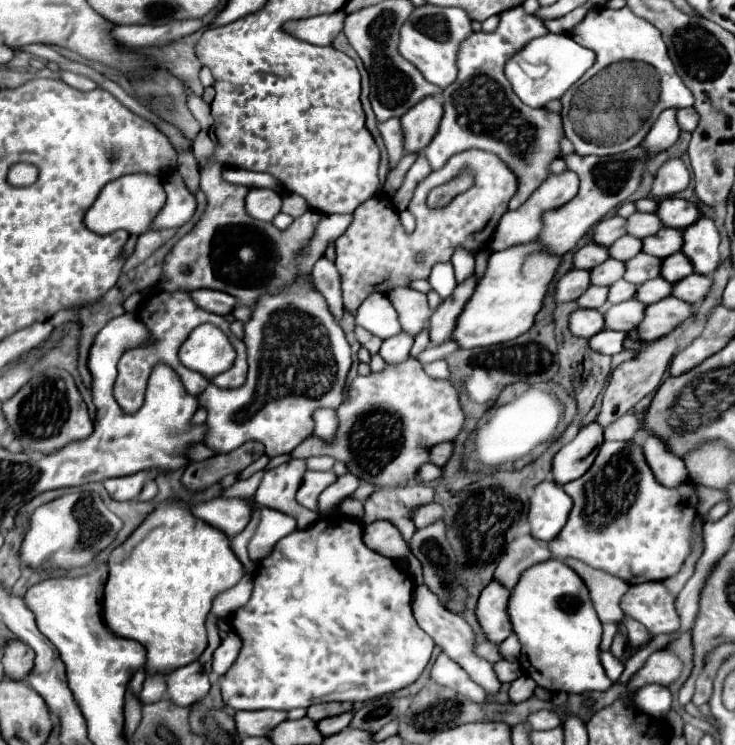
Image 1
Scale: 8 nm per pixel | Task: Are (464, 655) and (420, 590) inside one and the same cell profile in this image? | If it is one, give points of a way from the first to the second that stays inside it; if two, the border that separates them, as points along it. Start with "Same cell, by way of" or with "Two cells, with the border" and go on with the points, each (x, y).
Same cell, by way of (442, 623)

